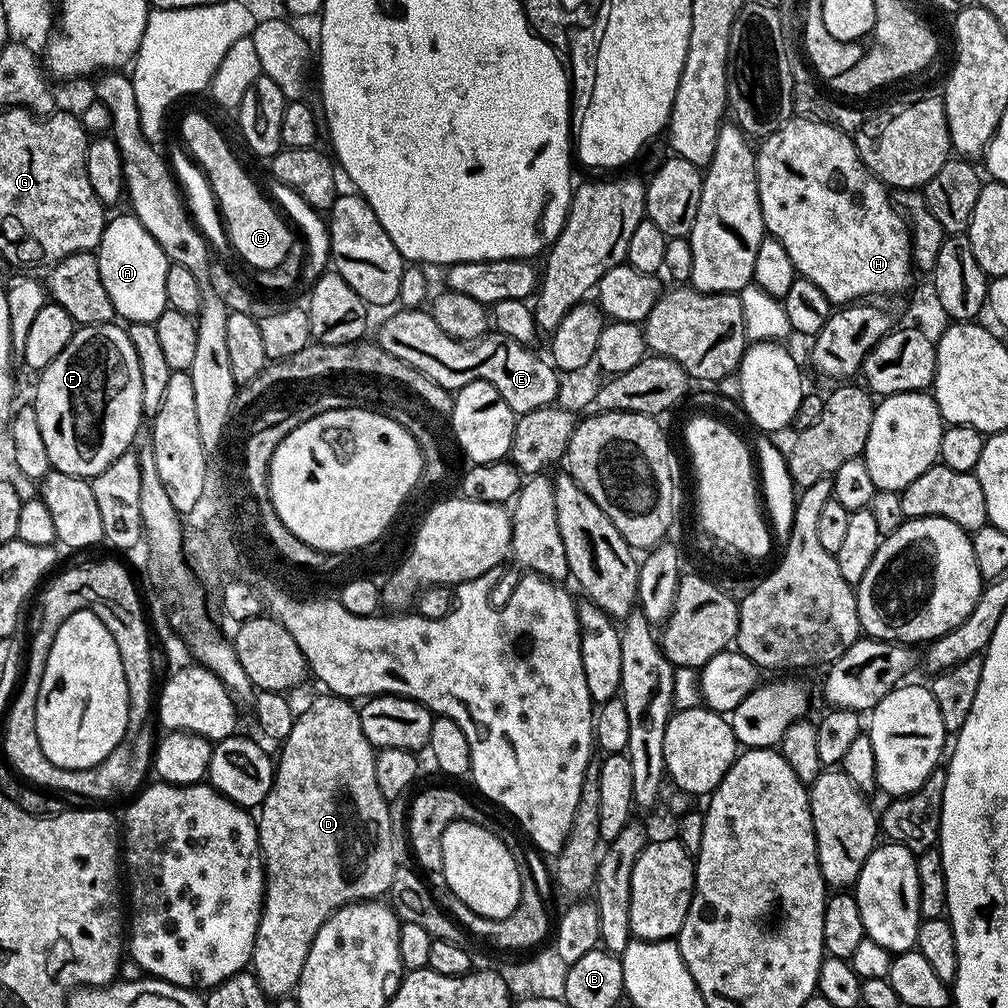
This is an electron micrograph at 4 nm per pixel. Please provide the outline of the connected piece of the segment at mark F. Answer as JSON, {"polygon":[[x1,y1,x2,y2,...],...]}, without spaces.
{"polygon":[[116,322,86,324,77,327,76,333,70,338,70,342,66,342,66,350,62,350,62,354,58,354,58,358,54,358,54,362,50,362,50,366,46,366,39,373,39,376,40,381,36,384,34,407,38,414,38,427,42,430,42,442,46,442,46,454,50,454,50,462,55,471,91,478,102,474,102,470,106,470,106,466,110,466,110,462,114,462,114,458,118,458,133,447,132,439,135,438,136,431,140,428,140,420,143,421,145,415,142,410,142,366,138,366,138,354,134,354,134,345,130,343,127,327]]}

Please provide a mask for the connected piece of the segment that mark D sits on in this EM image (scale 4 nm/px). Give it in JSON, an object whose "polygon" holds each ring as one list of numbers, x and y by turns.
{"polygon":[[323,694,324,696,320,696,316,701,313,702,312,705,309,706,305,712,301,711,299,715,296,717,296,721,294,722,294,730,290,730,290,734,287,738,282,742,282,747,284,748,280,752,280,760,278,756,278,763,274,768,274,775,272,778,272,789,270,790,270,794,266,799,264,799,264,803,260,805,258,809,258,827,260,829,260,854,264,858,264,907,260,909,260,921,258,922,258,930,256,931,256,941,254,942,254,950,252,951,252,959,250,961,251,971,254,973,257,982,260,983,260,988,264,991,265,996,269,998,288,998,295,993,297,984,300,983,300,975,302,974,302,970,306,966,306,958,310,954,310,946,314,942,314,938,318,934,318,930,321,928,323,924,333,914,336,913,339,908,343,908,345,904,355,904,362,900,375,900,377,898,383,897,384,895,391,889,392,887,392,879,394,878,394,874,396,873,398,867,398,861,396,861,396,840,392,837,392,812,390,809,390,801,385,798,382,794,382,790,378,790,378,778,374,774,374,762,376,761,376,752,373,749,372,744,366,738,366,734,362,734,362,722,360,721,360,713,358,711,357,705,352,705,355,703,349,702,345,697,342,696,334,696,331,694]]}

